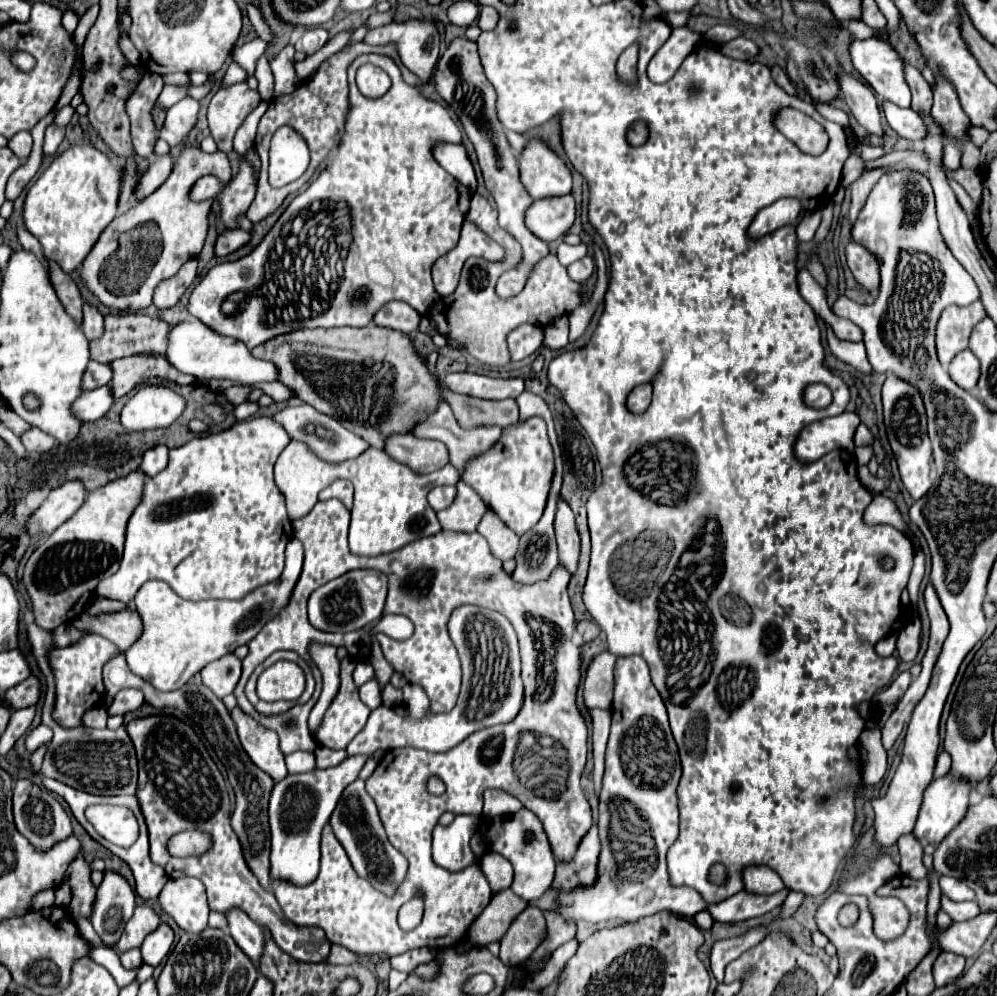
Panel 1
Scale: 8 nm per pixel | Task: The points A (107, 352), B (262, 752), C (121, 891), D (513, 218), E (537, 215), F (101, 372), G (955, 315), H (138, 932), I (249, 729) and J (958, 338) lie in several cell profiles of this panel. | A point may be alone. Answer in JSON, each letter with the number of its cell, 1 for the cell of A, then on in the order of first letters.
{"A":1,"B":2,"C":3,"D":4,"E":5,"F":6,"G":7,"H":8,"I":2,"J":7}

